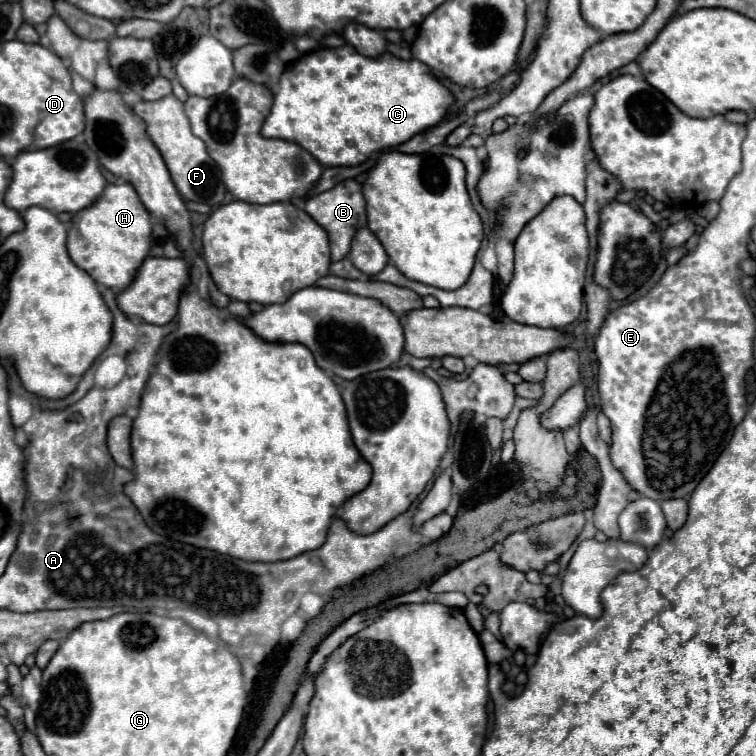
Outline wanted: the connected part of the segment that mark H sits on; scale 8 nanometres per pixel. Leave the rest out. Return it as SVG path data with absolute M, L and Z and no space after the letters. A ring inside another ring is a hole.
M108 184L96 204L74 214L72 228L68 230L68 254L72 262L78 268L86 270L98 284L108 286L118 292L124 290L128 282L132 282L132 274L136 274L136 270L140 268L140 262L148 258L150 242L152 242L152 216L144 208L136 190L130 184Z

